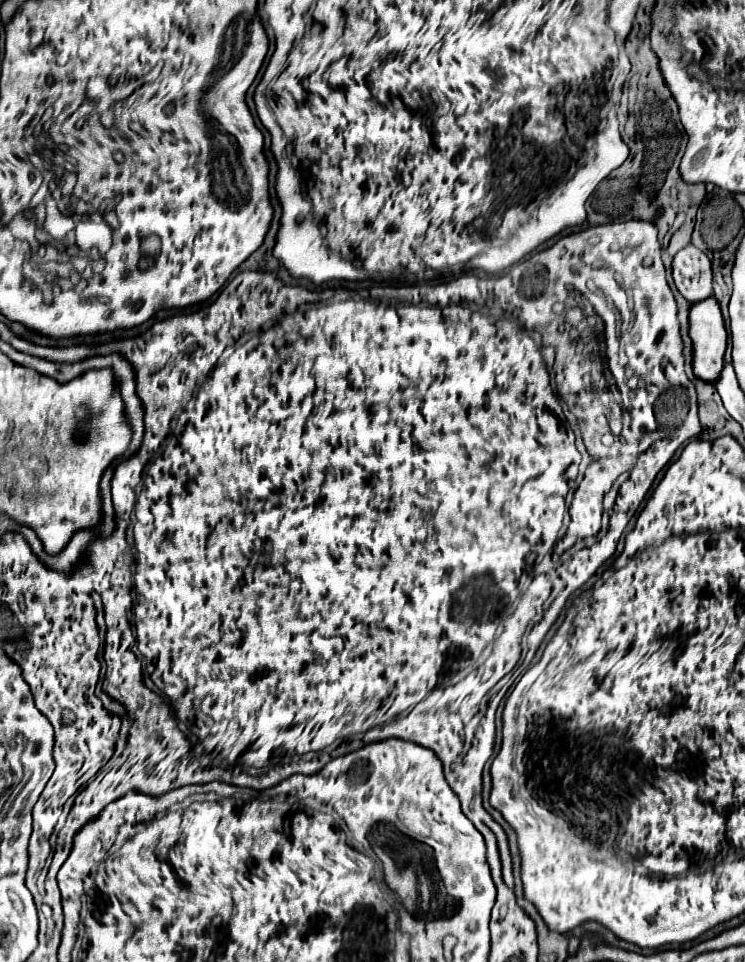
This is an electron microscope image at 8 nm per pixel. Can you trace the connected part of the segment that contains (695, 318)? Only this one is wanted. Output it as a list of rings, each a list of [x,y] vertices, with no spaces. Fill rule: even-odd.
[[[715,298],[693,302],[689,308],[689,338],[693,354],[693,374],[701,380],[713,382],[717,370],[723,366],[723,354],[727,346],[727,330]]]

